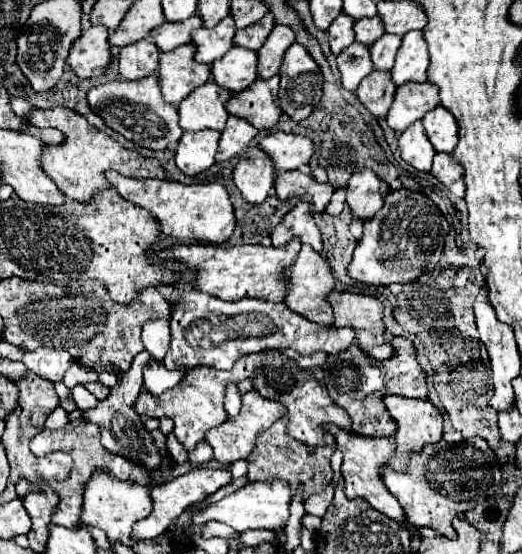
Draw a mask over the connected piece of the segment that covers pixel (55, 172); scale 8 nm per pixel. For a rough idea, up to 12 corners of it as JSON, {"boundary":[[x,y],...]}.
{"boundary":[[32,109],[34,127],[64,141],[42,151],[42,169],[70,199],[110,187],[106,169],[164,179],[144,159],[68,109]]}

